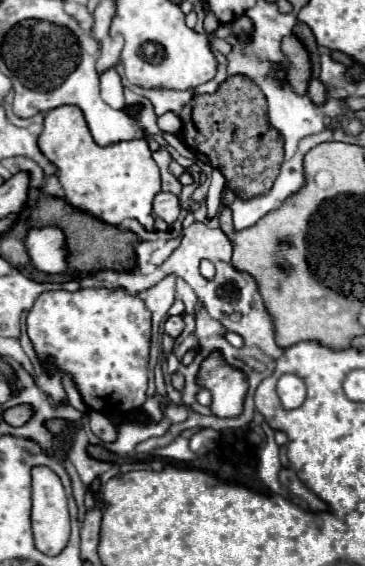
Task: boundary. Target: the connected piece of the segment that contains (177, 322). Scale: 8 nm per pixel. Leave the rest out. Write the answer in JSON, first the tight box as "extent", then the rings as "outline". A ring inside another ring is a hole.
{"extent":[165,316,185,338],"outline":[[[171,316],[167,322],[165,322],[165,332],[171,336],[171,338],[177,338],[181,332],[183,332],[185,324],[183,324],[183,318],[181,316]]]}

